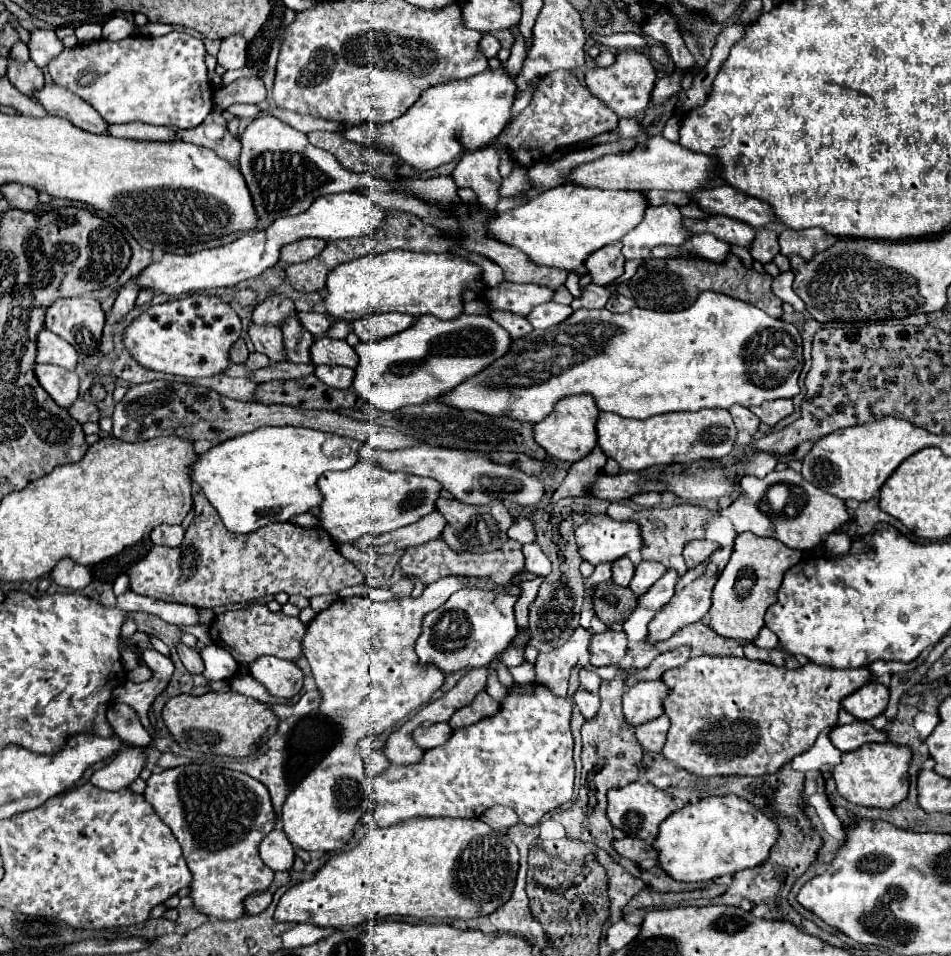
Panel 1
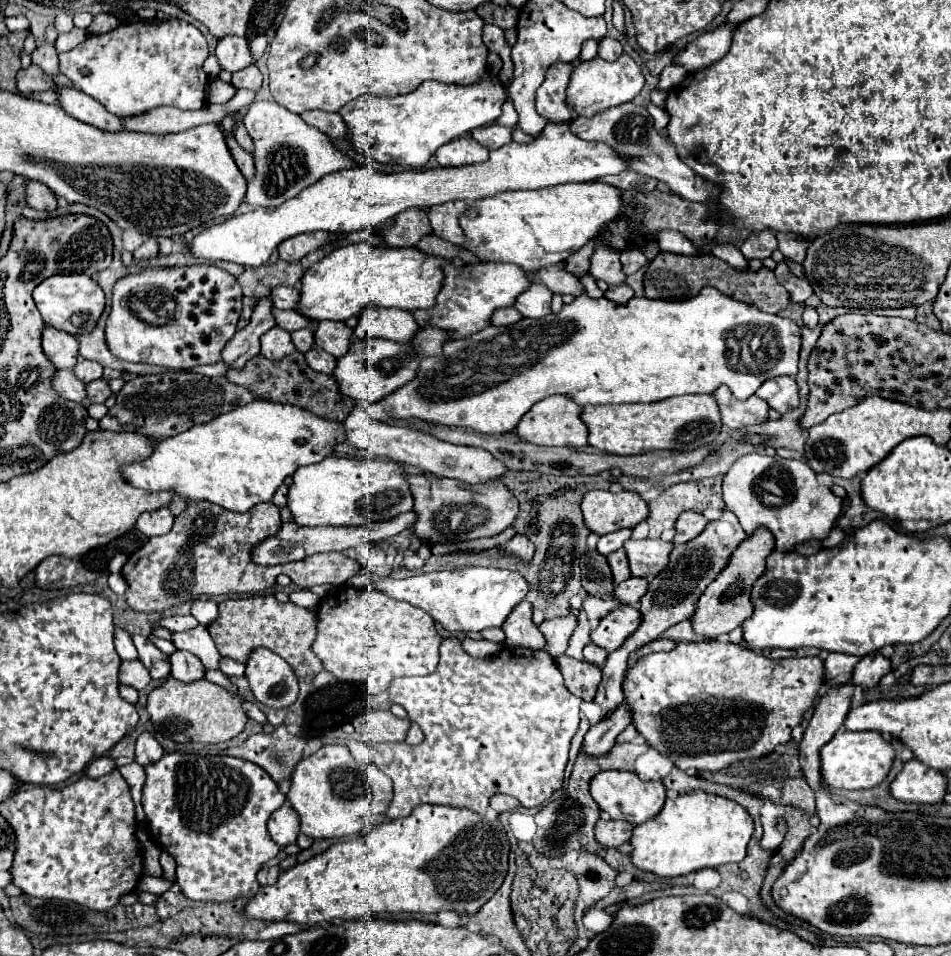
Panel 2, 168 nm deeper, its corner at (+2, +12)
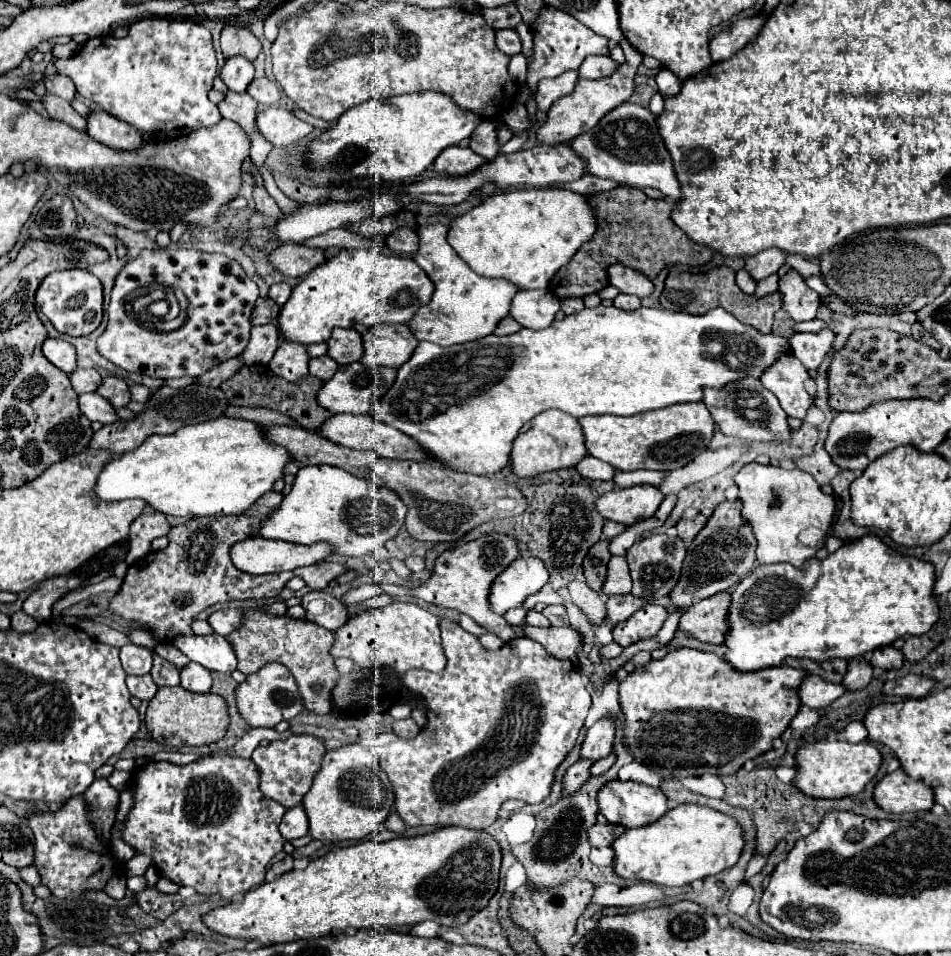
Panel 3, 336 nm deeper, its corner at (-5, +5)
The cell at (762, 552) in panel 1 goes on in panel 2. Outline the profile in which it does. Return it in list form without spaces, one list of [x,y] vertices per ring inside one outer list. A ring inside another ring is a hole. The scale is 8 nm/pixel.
[[[759,526],[751,536],[747,536],[737,550],[731,554],[727,566],[717,574],[717,578],[705,588],[701,594],[695,614],[693,614],[693,628],[697,634],[717,638],[721,634],[729,634],[731,630],[739,628],[751,614],[753,614],[753,604],[751,604],[751,590],[757,578],[765,574],[765,564],[767,556],[775,552],[775,538],[773,534],[765,528]]]

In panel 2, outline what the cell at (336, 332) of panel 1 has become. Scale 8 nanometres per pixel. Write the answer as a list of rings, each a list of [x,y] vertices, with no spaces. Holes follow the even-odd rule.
[[[275,308],[275,318],[277,318],[277,324],[281,328],[285,328],[287,332],[293,332],[297,328],[311,328],[313,320],[299,314],[299,312],[285,312],[285,310],[277,310]]]

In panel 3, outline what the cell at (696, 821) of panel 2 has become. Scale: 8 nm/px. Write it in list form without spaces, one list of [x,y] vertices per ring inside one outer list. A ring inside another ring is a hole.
[[[686,803],[666,811],[658,821],[646,827],[626,829],[612,843],[614,873],[622,879],[682,887],[736,865],[742,845],[742,829],[736,821],[732,821],[732,817],[710,807]]]

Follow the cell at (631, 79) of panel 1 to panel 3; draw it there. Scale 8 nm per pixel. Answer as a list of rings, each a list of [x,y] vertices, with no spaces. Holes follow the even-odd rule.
[[[630,45],[624,47],[624,53],[626,53],[626,63],[620,65],[618,73],[614,73],[610,77],[604,77],[604,79],[598,79],[598,81],[578,79],[578,83],[576,83],[576,87],[574,87],[574,91],[570,95],[560,97],[558,101],[552,103],[550,111],[546,113],[546,121],[540,127],[536,127],[538,143],[544,143],[544,145],[570,143],[580,133],[592,129],[616,105],[628,101],[628,97],[634,93],[634,75],[636,75],[636,69],[640,65],[642,55],[636,49],[632,49]]]

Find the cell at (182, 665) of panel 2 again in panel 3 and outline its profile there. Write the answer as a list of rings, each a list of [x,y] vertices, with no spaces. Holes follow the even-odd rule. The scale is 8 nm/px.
[[[190,663],[184,669],[180,669],[180,679],[180,687],[192,693],[208,693],[212,687],[210,671],[204,669],[200,663]]]

